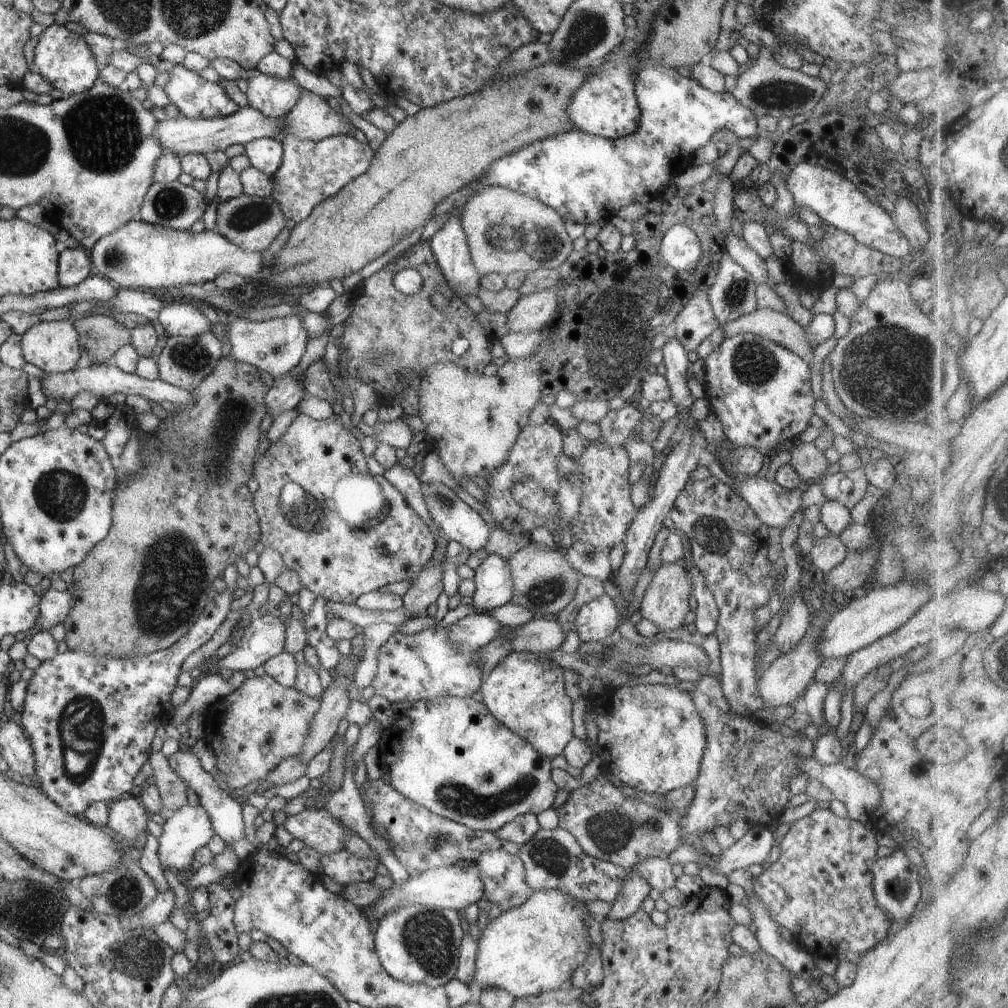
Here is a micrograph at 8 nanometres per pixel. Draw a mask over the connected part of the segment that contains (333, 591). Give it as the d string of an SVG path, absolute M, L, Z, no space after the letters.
M299 413L279 440L271 442L264 454L256 460L253 466L253 477L259 483L253 494L253 505L258 513L258 524L261 532L259 542L264 547L274 548L276 552L280 552L287 569L294 570L298 574L301 588L308 588L317 597L324 597L327 601L352 604L360 596L372 591L382 590L390 583L414 580L417 574L427 566L436 550L434 535L408 504L405 496L402 496L402 493L395 486L392 486L384 475L370 473L366 458L360 449L360 441L356 439L352 432L346 432L340 421L334 421L332 417L317 421L312 420L308 415Z

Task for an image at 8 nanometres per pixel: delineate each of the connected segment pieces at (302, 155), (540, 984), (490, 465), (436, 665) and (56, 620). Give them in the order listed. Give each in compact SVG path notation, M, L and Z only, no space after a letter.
M336 134L323 140L305 140L298 136L286 136L281 141L282 163L274 176L272 198L280 204L282 214L296 224L306 220L318 204L338 194L350 180L366 172L372 162L373 151L369 144L358 142L353 136Z
M562 890L533 891L524 904L502 910L495 919L489 920L484 930L480 930L471 986L478 993L486 988L498 988L514 996L514 999L536 996L568 986L574 970L589 957L590 938L585 922L588 913L583 902Z
M542 330L543 337L541 338L541 343L539 344L539 349L535 355L531 357L508 357L503 366L500 366L495 375L489 376L486 373L482 375L474 374L468 372L464 367L459 367L458 365L440 361L438 364L433 365L428 371L423 373L423 379L419 388L419 405L421 408L421 413L419 416L426 424L426 430L428 434L428 440L426 441L426 447L440 453L440 458L443 460L446 468L448 468L451 476L456 480L459 485L459 480L473 480L474 476L483 476L486 480L489 474L498 467L503 465L506 455L509 456L509 450L513 447L516 442L518 435L522 432L522 429L528 425L528 416L532 412L534 406L536 406L541 398L541 380L539 374L541 372L542 363L549 353L549 343L551 342L551 334L544 332Z
M435 626L428 627L427 630L421 631L419 633L415 634L403 634L403 633L394 633L384 645L382 645L379 649L379 659L378 659L378 671L376 672L376 676L374 680L372 680L371 686L374 688L376 695L383 695L390 701L390 703L394 702L409 702L414 703L418 700L427 700L427 699L436 699L439 697L448 697L448 696L454 696L454 697L471 697L471 695L474 692L479 691L482 679L484 678L484 674L480 671L480 668L478 668L478 662L476 662L476 654L482 649L479 649L478 651L473 651L472 653L459 653L457 649L451 644L451 641L449 640L449 627L435 630Z
M51 587L44 594L41 594L40 598L37 619L39 631L49 631L54 626L66 621L73 606L73 599L69 590L59 592Z

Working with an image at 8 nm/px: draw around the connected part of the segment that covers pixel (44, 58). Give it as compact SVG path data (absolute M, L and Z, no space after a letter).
M60 23L45 27L35 47L33 63L36 72L48 79L53 88L62 90L68 96L88 91L100 78L101 66L97 64L96 56L85 37L68 30L66 25Z

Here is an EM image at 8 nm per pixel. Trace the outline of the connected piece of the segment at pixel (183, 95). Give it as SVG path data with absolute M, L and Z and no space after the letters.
M176 65L170 71L170 80L160 90L164 90L170 104L177 106L182 116L189 119L215 119L240 110L218 83L206 81L183 65Z

